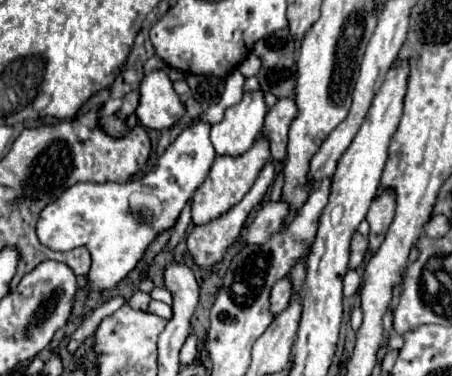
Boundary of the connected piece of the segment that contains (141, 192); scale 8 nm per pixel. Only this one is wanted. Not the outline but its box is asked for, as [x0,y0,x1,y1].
[38,121,216,291]

